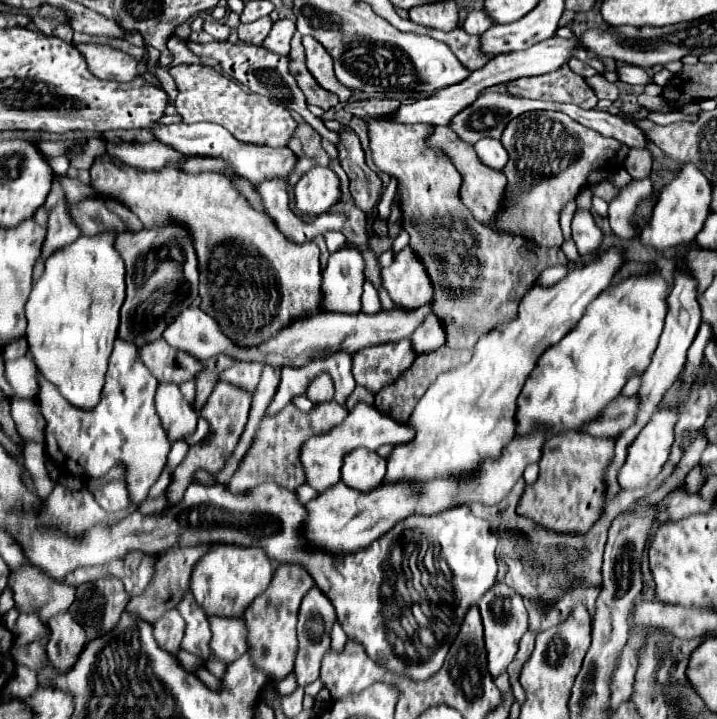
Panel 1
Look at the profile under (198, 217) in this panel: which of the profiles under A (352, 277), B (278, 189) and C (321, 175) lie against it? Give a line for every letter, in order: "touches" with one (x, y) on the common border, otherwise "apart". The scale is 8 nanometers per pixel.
A: touches (322, 289)
B: touches (284, 234)
C: apart

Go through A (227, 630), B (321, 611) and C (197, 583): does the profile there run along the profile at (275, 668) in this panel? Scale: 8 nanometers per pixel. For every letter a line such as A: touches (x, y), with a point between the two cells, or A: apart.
A: touches (246, 634)
B: touches (296, 628)
C: touches (262, 592)

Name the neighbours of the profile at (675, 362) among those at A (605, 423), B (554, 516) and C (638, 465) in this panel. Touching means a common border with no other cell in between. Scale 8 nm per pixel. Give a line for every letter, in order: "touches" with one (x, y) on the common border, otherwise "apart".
A: touches (635, 417)
B: touches (606, 470)
C: touches (627, 449)

